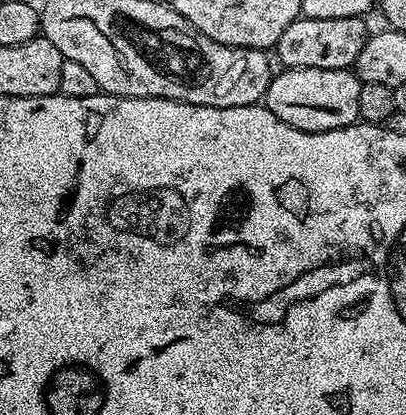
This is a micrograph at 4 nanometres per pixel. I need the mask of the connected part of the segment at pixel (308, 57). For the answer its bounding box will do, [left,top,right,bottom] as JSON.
[276,17,368,69]

